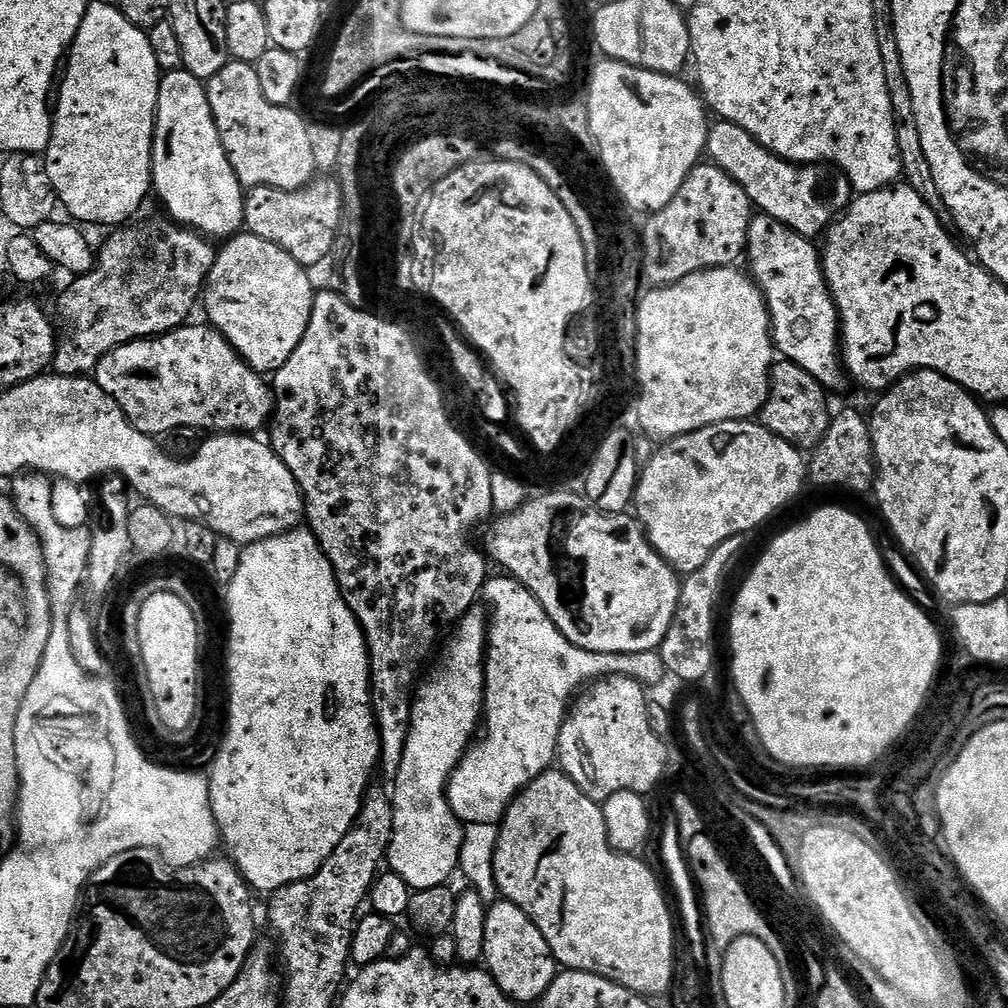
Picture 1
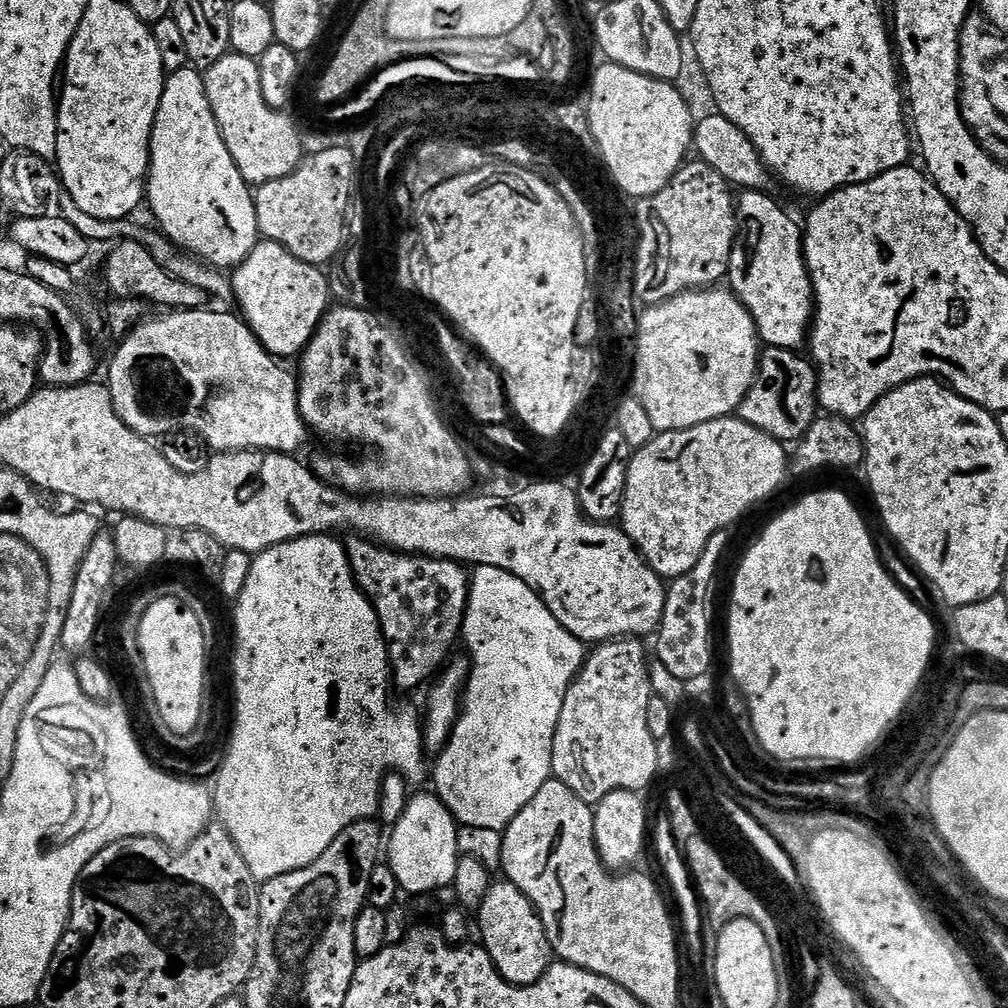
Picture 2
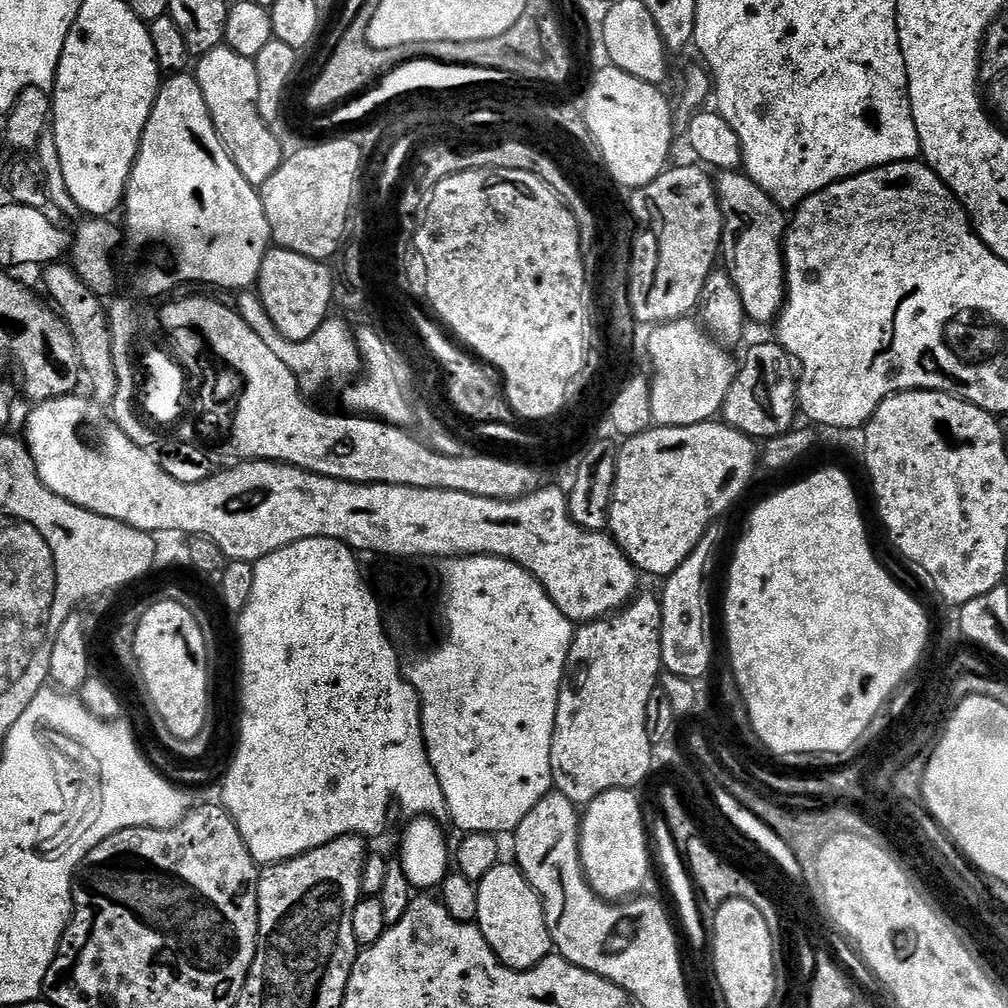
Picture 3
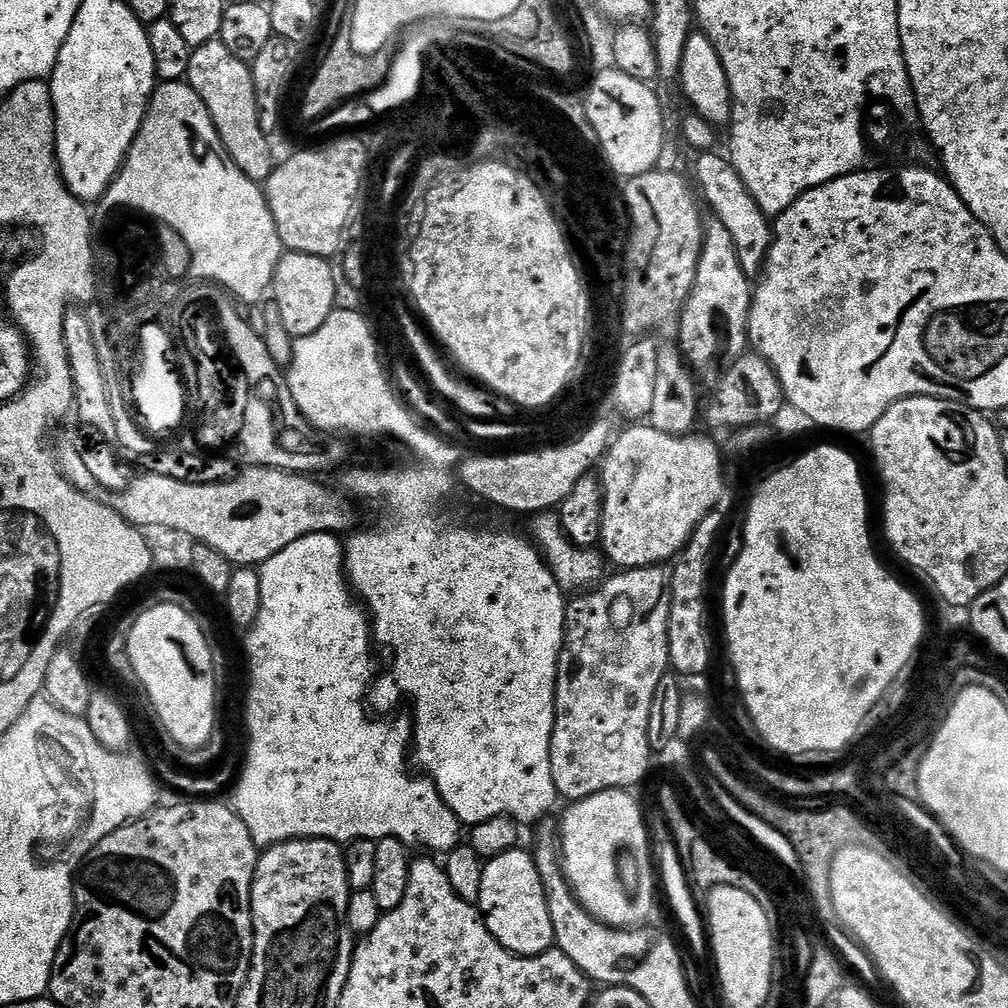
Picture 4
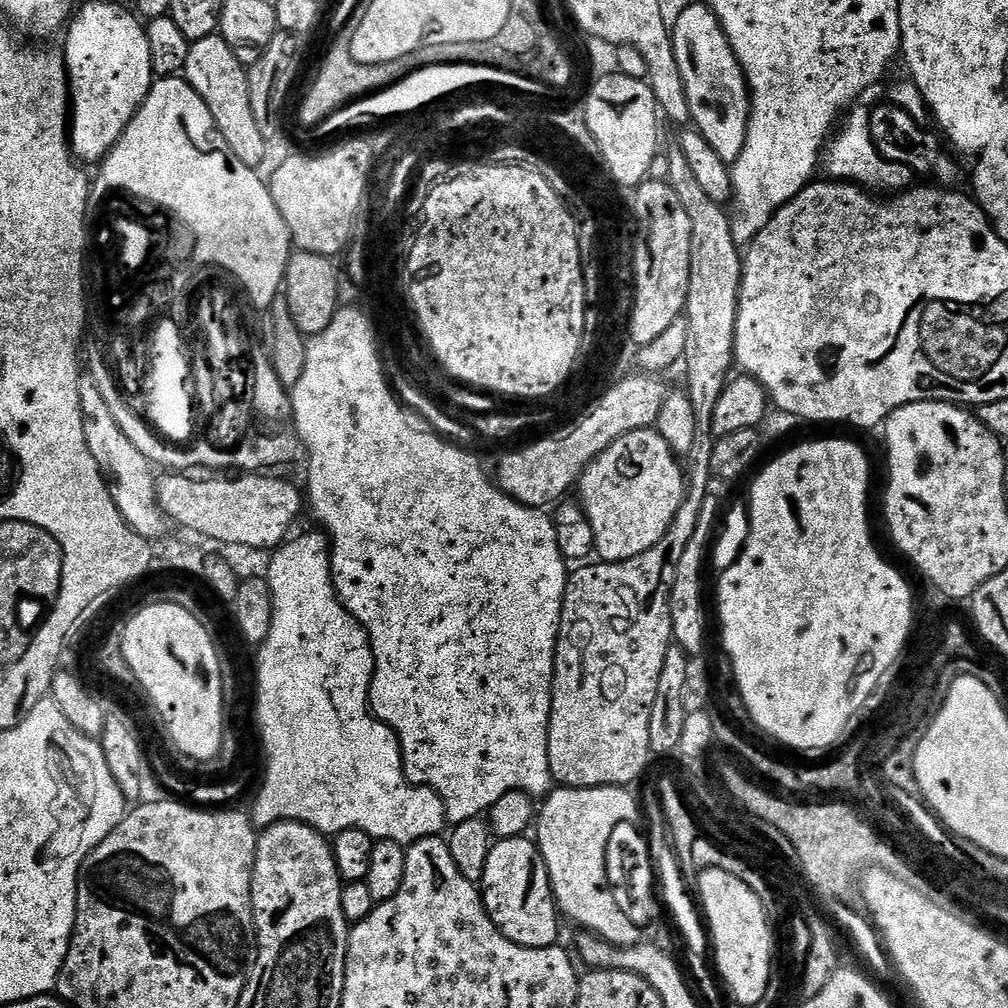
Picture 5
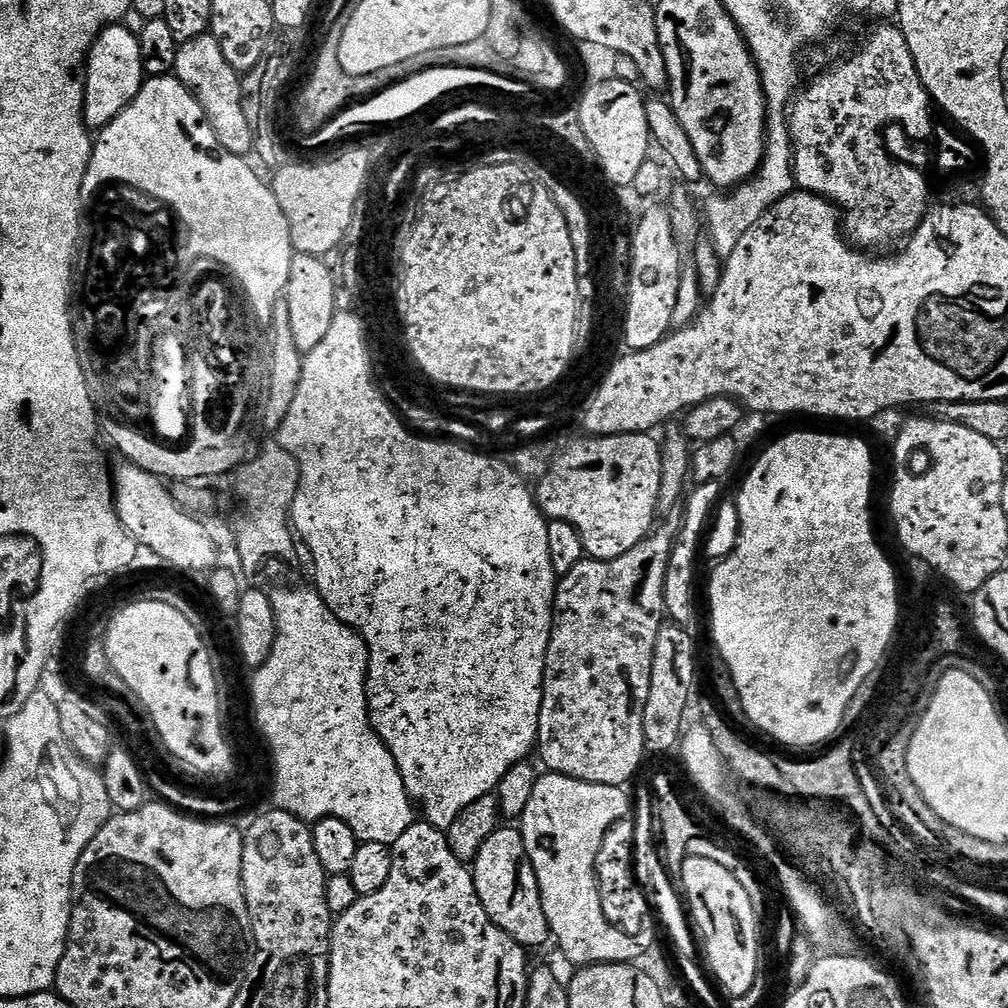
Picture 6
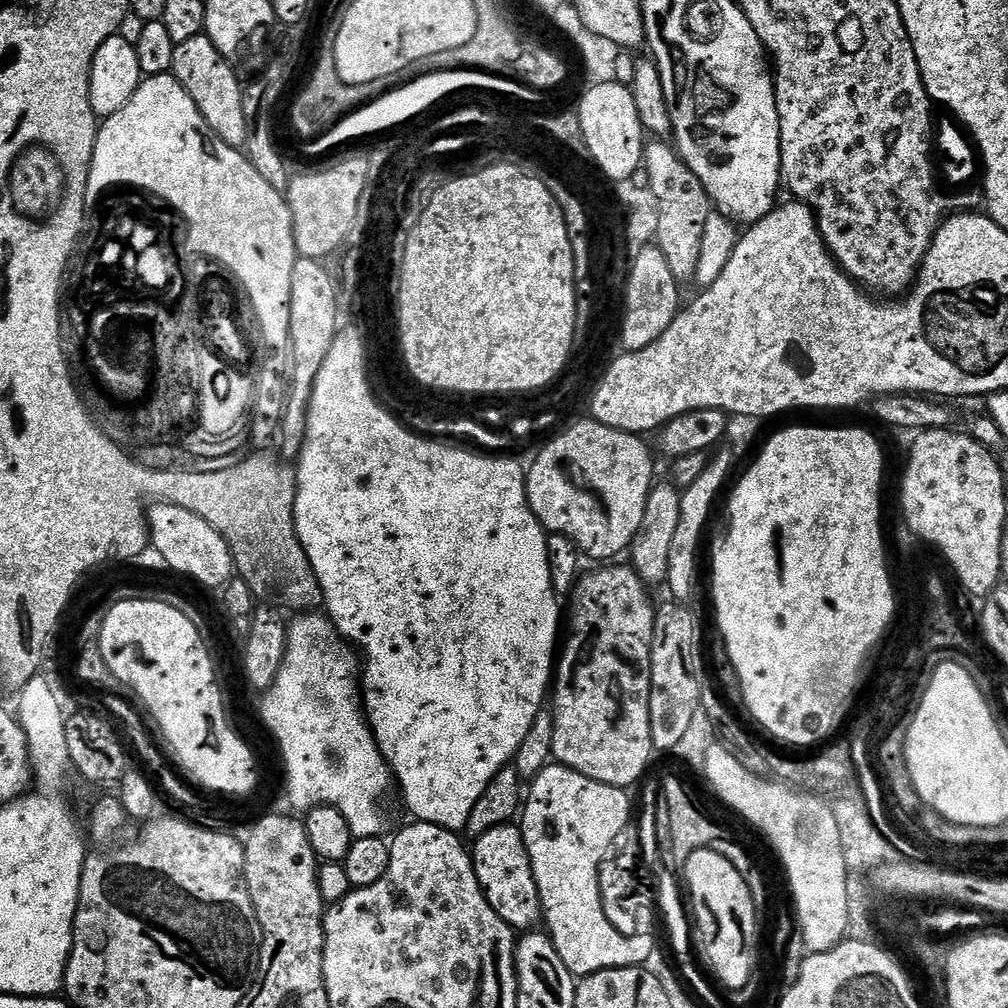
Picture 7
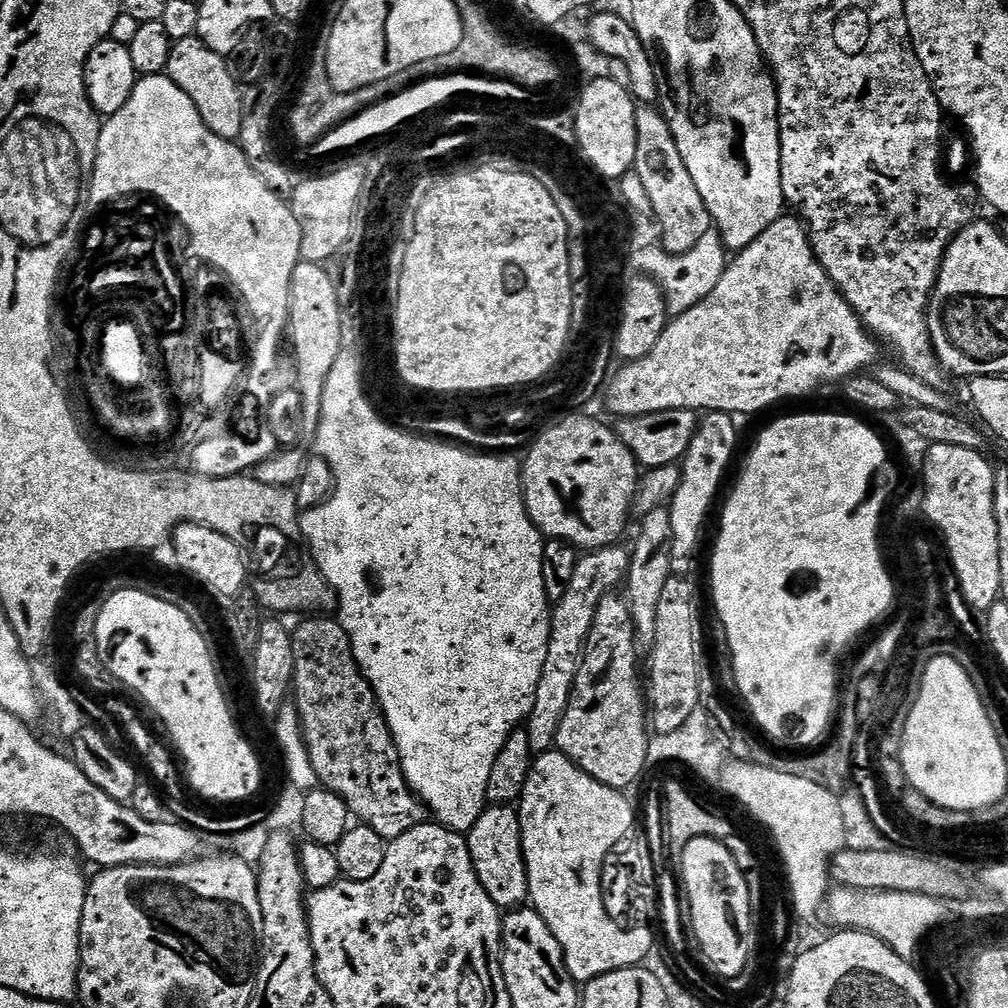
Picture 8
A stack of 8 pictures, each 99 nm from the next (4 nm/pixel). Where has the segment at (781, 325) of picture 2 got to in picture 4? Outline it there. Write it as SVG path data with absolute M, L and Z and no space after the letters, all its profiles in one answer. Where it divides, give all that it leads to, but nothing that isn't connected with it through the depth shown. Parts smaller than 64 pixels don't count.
M704 150L699 153L700 156L696 160L696 180L694 176L694 184L702 193L702 200L705 205L712 207L711 215L715 219L721 220L726 226L726 230L730 232L730 238L734 240L734 250L738 252L738 262L742 264L742 270L750 278L759 277L764 263L764 257L768 254L768 247L772 244L773 225L770 223L769 217L765 216L764 211L758 206L758 202L746 190L746 186L742 182L742 178L736 173L736 168L732 164L731 159L719 156L719 151Z

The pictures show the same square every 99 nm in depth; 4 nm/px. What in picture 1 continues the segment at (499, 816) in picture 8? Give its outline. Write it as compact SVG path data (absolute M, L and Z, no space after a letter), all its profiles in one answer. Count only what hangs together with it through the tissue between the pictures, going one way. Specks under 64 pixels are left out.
M500 898L495 904L488 908L486 918L486 946L484 947L483 963L486 971L494 978L494 982L508 997L517 1005L532 1004L543 1001L546 990L554 982L558 974L558 965L546 938L542 938L542 930L534 926L534 922L514 902Z

